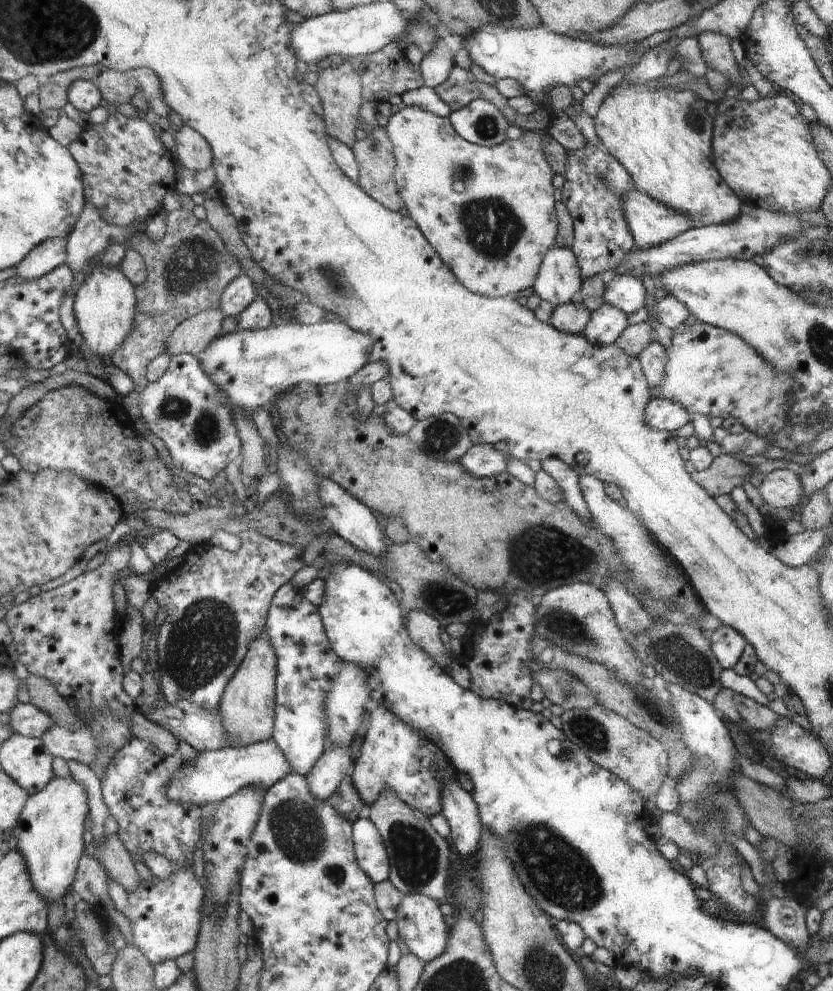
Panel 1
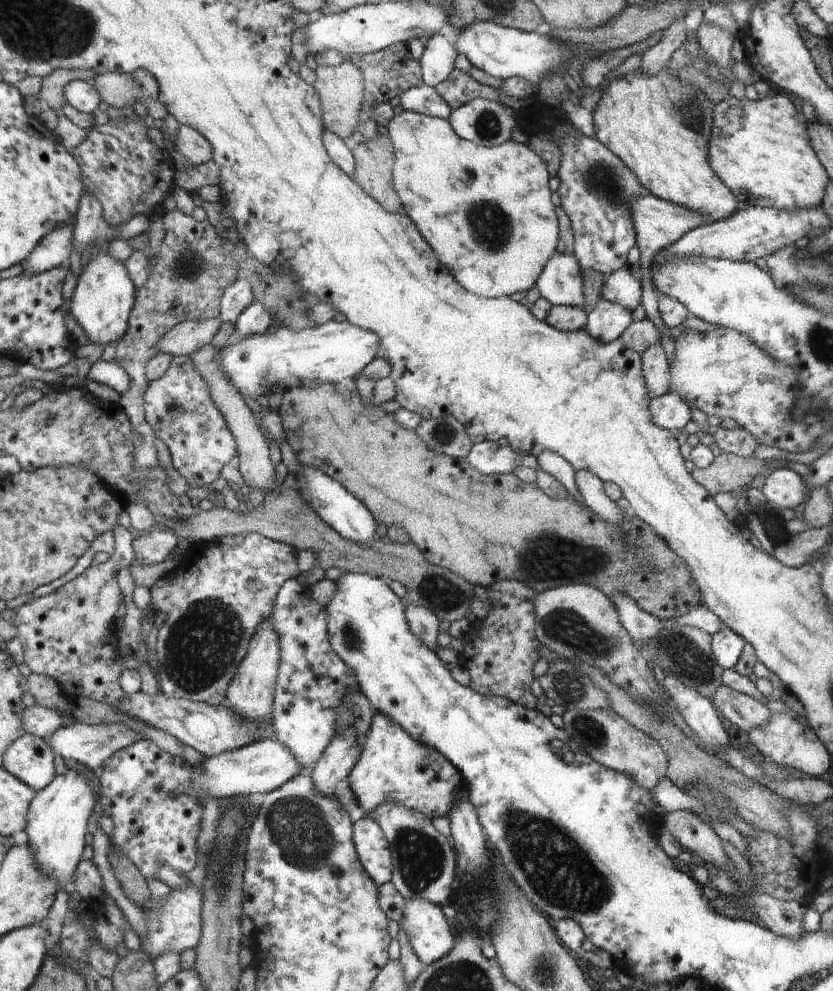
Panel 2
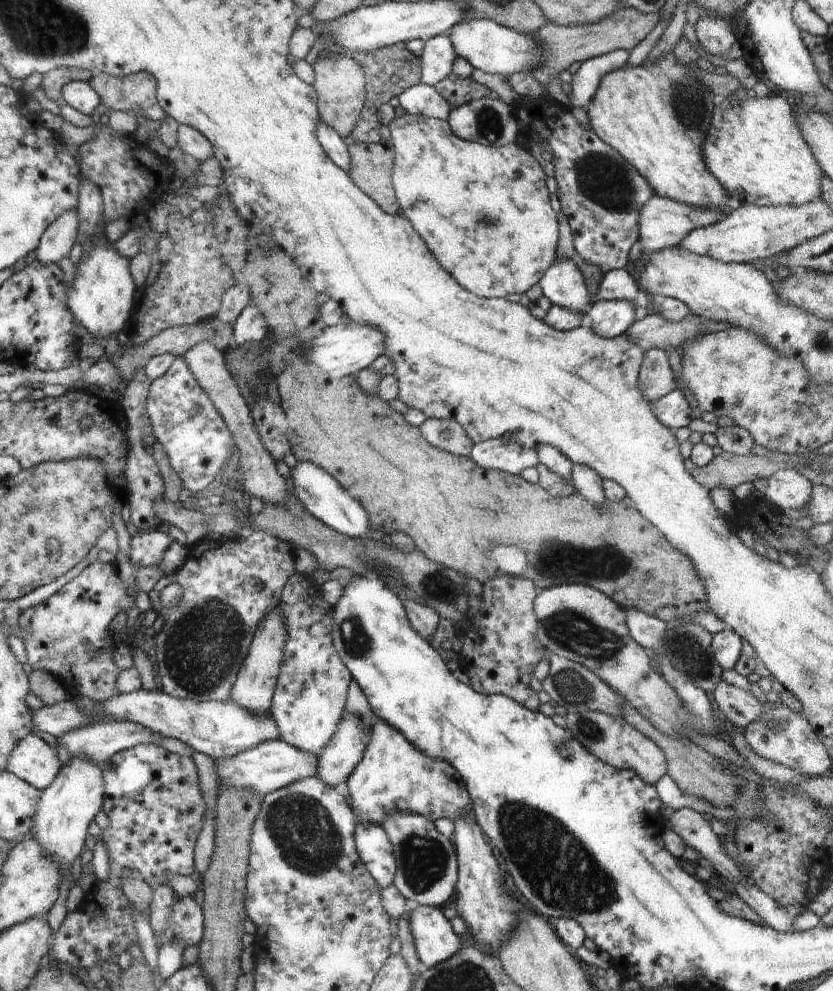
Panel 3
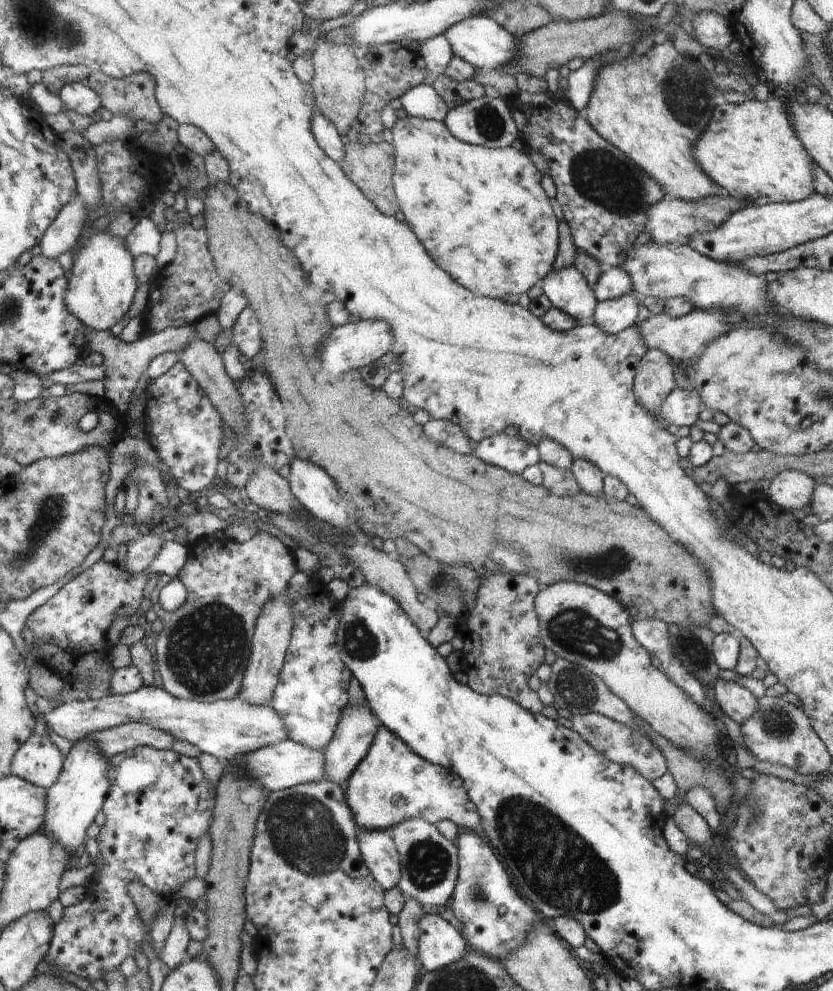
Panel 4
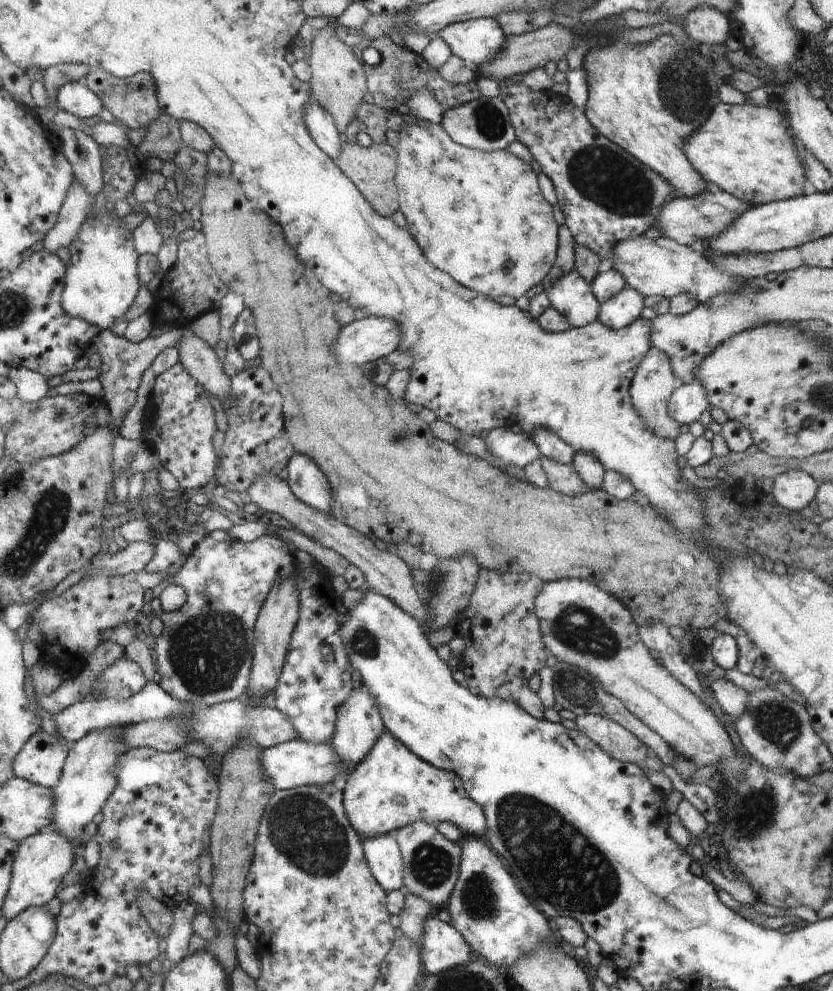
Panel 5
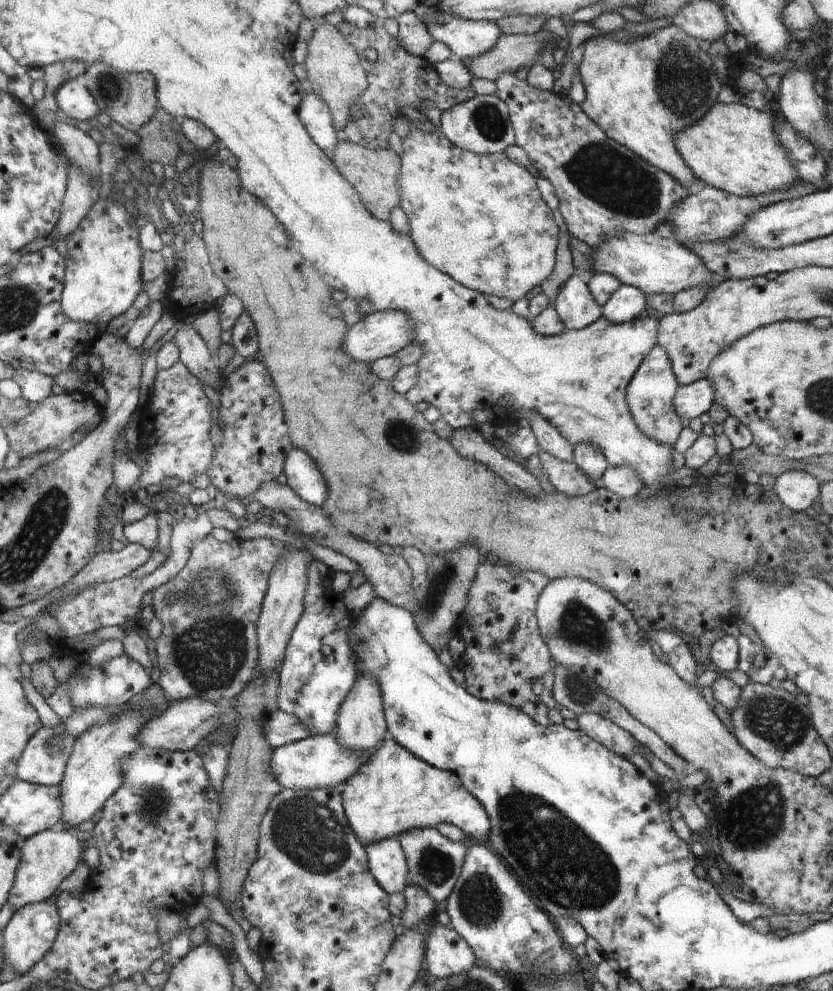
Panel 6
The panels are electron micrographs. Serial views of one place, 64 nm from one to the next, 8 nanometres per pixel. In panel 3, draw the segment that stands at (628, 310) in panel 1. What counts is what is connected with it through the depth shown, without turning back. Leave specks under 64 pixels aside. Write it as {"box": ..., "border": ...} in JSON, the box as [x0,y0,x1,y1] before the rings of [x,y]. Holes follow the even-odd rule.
{"box":[595,267,639,302],"border":[[[629,267],[613,269],[604,274],[603,281],[595,295],[596,300],[634,302],[639,292],[638,280]]]}

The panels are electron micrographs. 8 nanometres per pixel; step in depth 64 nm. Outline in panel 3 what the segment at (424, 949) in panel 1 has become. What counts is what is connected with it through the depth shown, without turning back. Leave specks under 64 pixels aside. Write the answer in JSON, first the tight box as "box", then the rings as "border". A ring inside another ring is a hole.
{"box":[408,905,462,968],"border":[[[420,905],[408,914],[415,948],[424,968],[440,965],[462,949],[460,938],[438,907]]]}

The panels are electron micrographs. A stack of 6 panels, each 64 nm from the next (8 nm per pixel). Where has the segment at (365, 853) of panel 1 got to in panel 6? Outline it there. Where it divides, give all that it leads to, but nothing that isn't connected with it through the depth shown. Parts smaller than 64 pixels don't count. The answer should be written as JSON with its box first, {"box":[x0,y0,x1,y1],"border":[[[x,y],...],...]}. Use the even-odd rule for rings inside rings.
{"box":[366,838,410,894],"border":[[[384,838],[366,847],[371,874],[387,894],[404,893],[410,885],[407,856],[398,838]]]}

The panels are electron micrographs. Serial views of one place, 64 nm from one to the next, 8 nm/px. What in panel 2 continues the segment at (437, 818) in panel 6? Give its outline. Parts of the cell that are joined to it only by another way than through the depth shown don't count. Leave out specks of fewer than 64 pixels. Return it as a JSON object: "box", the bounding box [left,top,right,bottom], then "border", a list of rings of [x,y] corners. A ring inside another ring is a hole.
{"box":[349,710,470,821],"border":[[[375,710],[373,713],[360,758],[349,775],[352,793],[367,816],[373,818],[375,809],[391,801],[416,810],[432,821],[448,817],[460,798],[470,798],[462,772],[450,760],[412,738],[395,719]]]}

